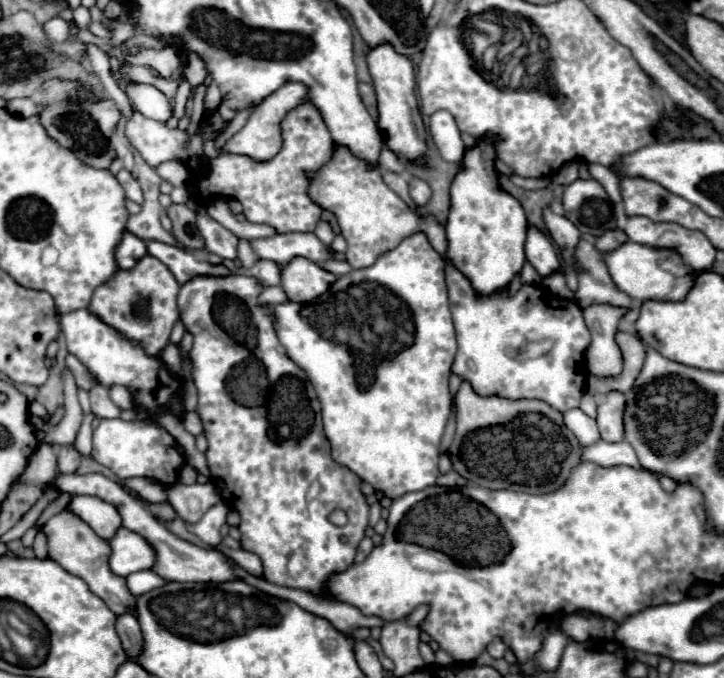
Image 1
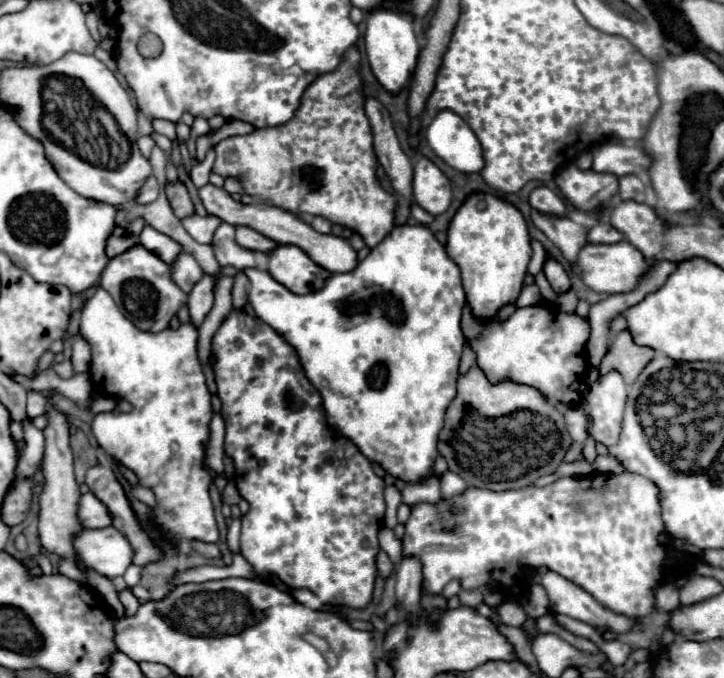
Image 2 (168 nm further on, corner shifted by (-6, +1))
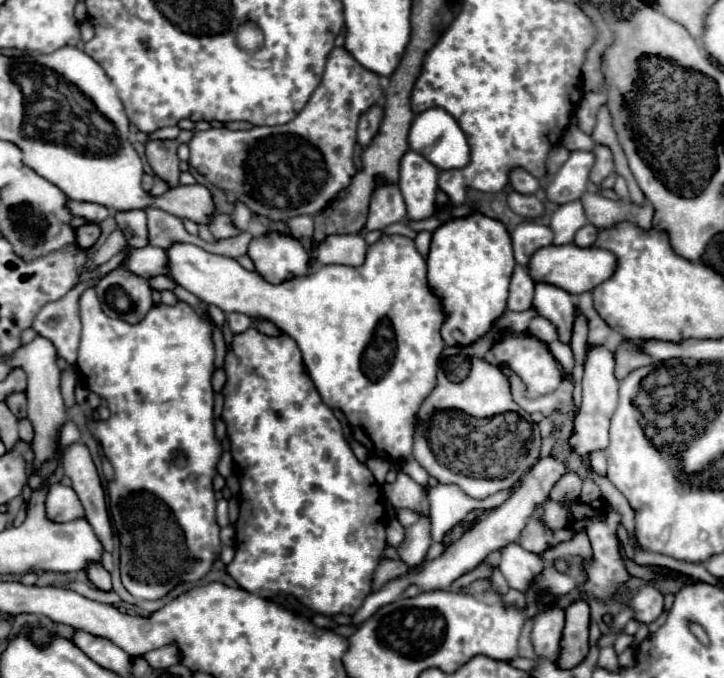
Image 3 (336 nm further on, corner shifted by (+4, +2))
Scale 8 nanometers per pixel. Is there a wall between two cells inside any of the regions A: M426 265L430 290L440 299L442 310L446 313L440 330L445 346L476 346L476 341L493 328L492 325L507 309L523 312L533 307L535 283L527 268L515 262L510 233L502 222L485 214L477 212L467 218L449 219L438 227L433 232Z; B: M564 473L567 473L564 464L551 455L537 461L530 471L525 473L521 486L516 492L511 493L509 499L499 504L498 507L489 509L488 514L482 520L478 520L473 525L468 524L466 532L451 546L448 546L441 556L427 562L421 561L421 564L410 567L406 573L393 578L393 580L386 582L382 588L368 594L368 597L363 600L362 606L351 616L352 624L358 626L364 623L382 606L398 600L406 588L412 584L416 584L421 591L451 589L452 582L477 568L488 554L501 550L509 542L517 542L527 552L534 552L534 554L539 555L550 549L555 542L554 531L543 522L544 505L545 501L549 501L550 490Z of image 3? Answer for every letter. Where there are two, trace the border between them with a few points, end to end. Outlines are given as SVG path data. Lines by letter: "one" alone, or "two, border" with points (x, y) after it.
A: two, border (517, 263), (513, 267), (508, 285), (507, 308)
B: two, border (544, 503), (539, 503), (531, 512), (517, 537), (517, 541)

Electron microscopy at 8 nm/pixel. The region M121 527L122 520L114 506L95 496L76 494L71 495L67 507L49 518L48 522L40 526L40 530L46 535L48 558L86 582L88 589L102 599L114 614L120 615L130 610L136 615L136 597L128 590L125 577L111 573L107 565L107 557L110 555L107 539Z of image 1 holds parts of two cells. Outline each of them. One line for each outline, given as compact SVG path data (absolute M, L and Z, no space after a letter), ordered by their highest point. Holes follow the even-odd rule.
M71 495L67 507L70 511L74 511L74 514L86 522L90 529L94 530L94 533L103 540L115 535L115 530L122 527L118 510L95 496Z
M69 507L54 514L48 522L40 526L40 530L46 535L48 558L57 562L66 572L86 582L88 589L102 599L114 614L120 615L130 610L136 615L136 597L128 590L125 577L111 573L107 565L107 557L110 555L107 540L99 538L86 522L69 510Z

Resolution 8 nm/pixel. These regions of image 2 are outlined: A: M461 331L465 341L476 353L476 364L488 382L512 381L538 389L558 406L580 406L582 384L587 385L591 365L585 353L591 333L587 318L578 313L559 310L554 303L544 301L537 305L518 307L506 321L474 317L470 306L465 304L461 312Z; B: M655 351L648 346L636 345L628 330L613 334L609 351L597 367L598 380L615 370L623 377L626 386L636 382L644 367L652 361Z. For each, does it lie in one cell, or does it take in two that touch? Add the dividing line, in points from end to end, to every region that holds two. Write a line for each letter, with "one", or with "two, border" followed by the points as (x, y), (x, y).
A: one
B: one

